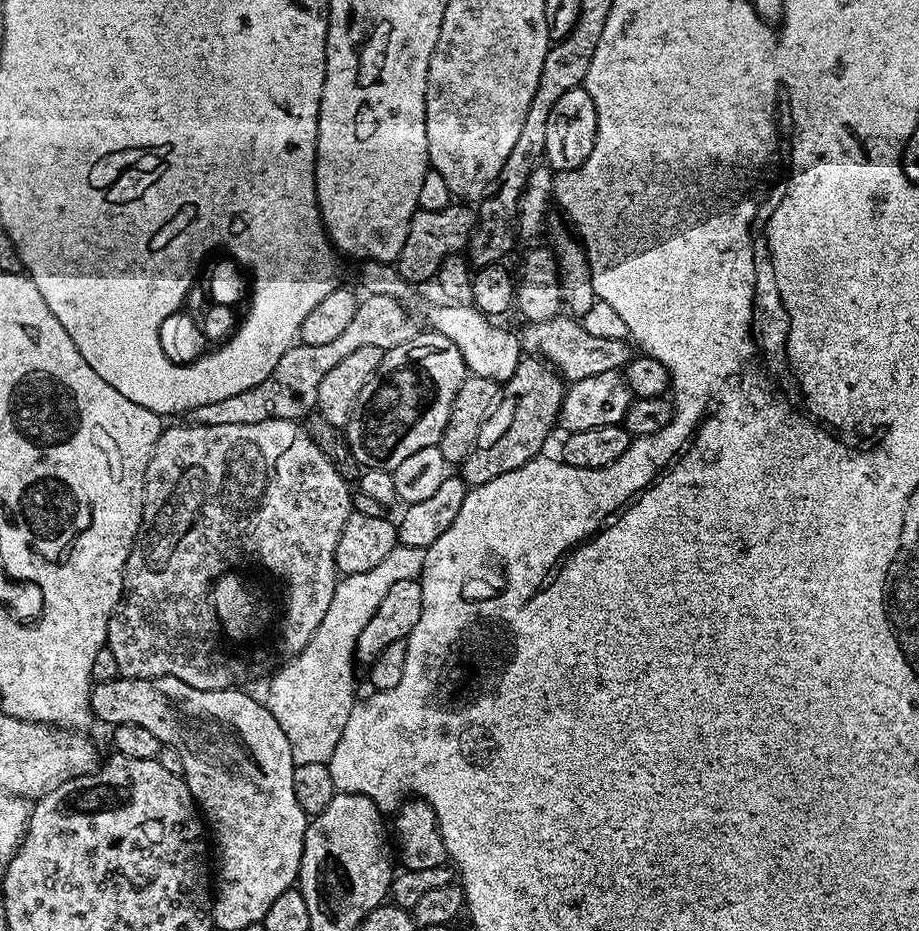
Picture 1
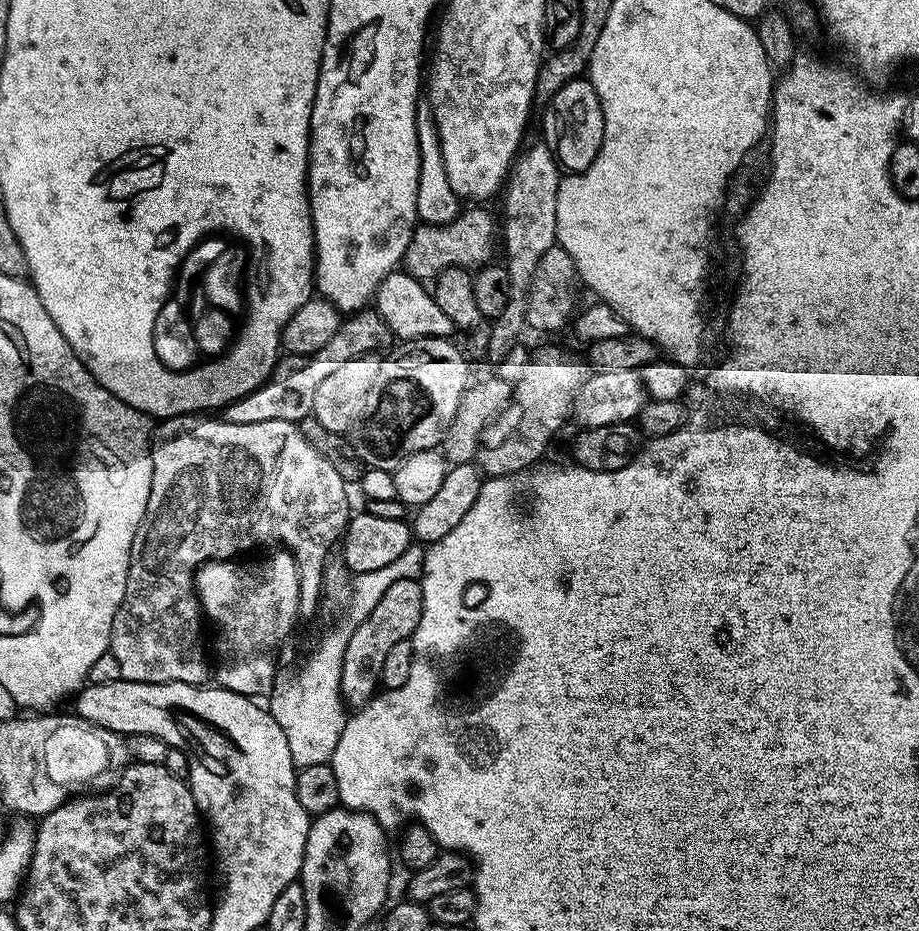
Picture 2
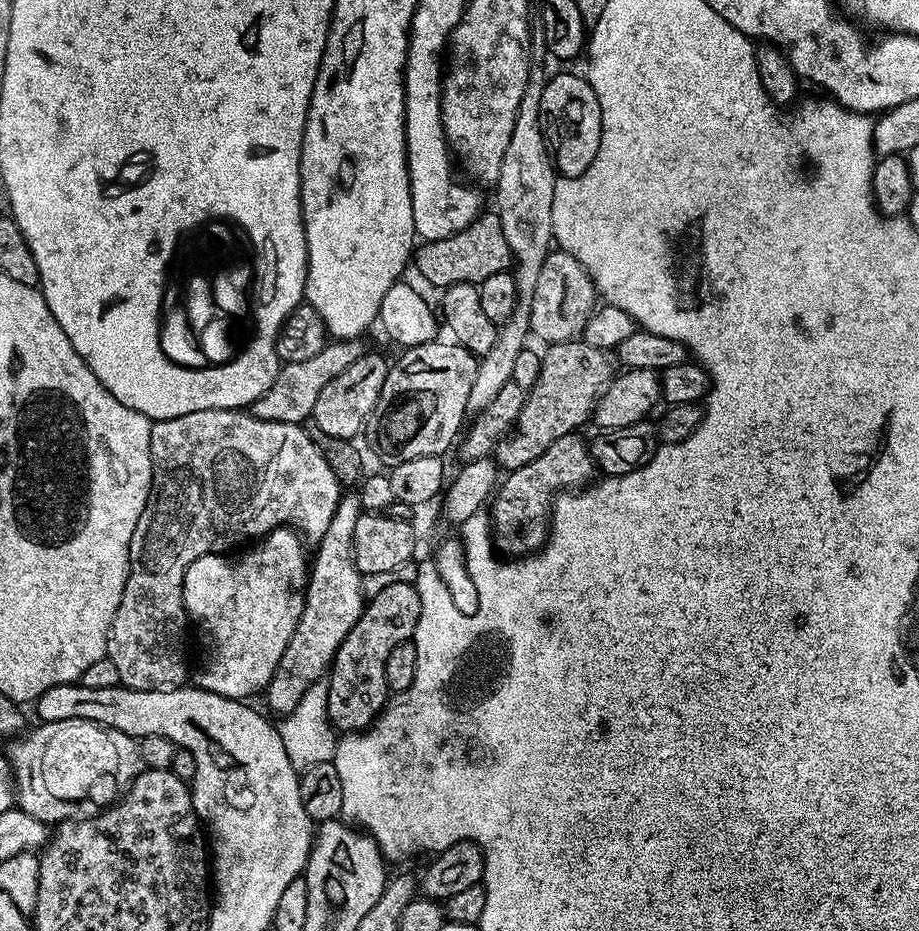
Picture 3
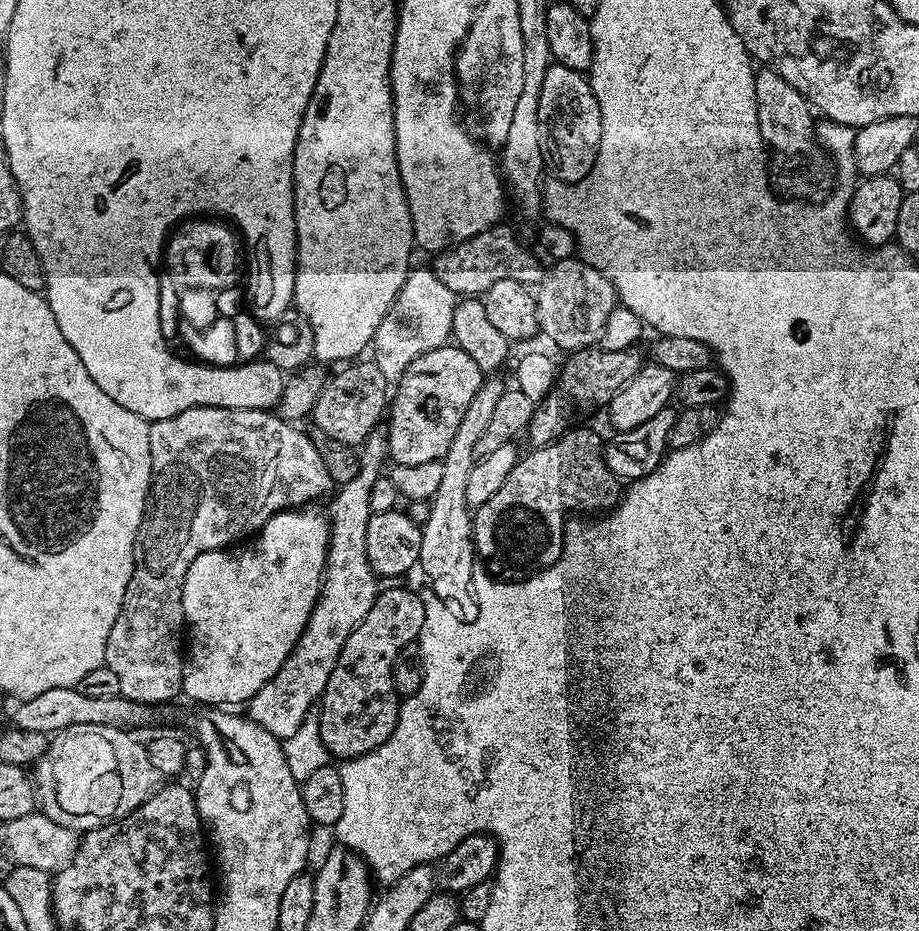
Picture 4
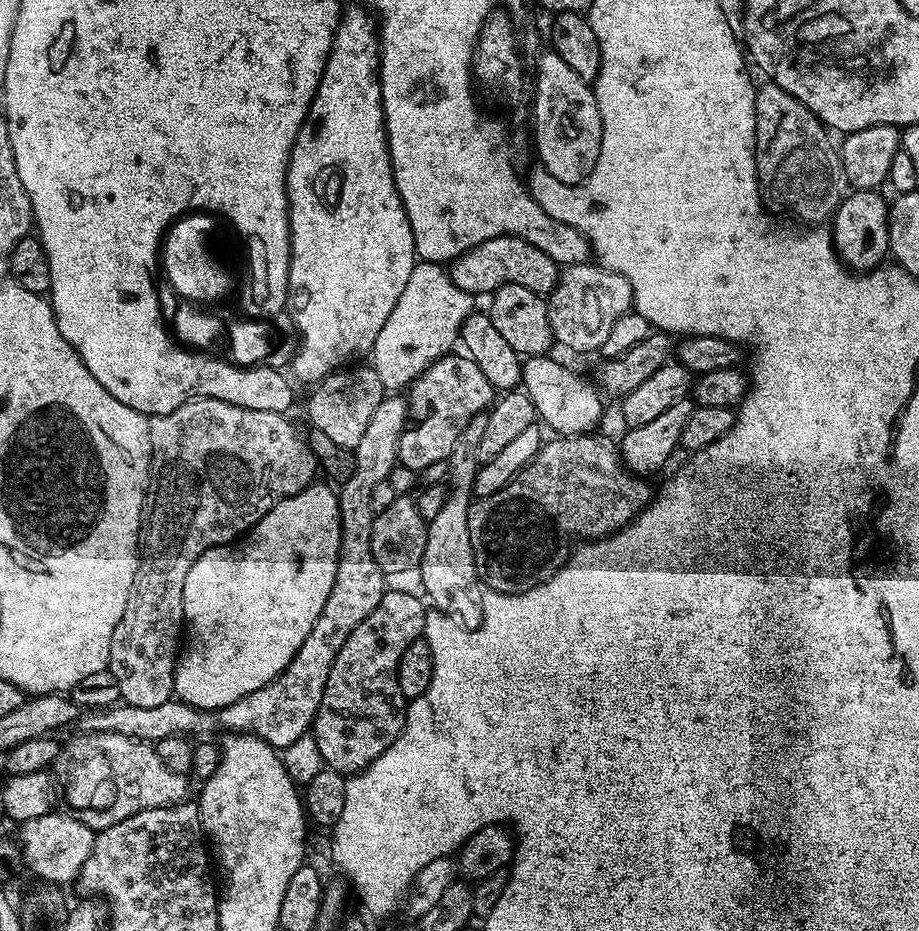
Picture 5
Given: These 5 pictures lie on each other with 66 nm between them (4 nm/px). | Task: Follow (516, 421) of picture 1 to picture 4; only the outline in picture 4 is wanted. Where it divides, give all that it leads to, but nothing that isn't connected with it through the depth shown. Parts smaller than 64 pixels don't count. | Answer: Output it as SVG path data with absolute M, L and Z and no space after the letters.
M599 346L590 348L577 348L571 353L572 356L565 364L561 363L558 368L556 383L551 392L535 405L532 417L528 422L526 431L526 440L532 448L541 448L550 442L554 442L564 432L567 432L572 420L576 416L579 408L596 408L606 406L614 398L614 394L618 394L618 390L622 390L622 386L626 386L626 382L630 382L630 378L634 378L638 374L638 370L645 367L646 356L640 353L639 347L627 348L626 350L606 350Z

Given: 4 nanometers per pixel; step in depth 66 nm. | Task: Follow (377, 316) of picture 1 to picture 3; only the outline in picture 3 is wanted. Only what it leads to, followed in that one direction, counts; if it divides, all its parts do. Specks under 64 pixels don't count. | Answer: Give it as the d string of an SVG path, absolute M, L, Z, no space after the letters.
M363 339L341 340L330 342L314 358L306 358L303 362L290 362L284 364L280 369L278 378L274 378L274 386L262 394L250 405L250 414L259 420L266 422L282 422L283 424L303 425L309 419L314 410L314 402L318 402L318 394L322 394L322 389L326 387L326 382L338 378L346 366L358 362L366 351Z

